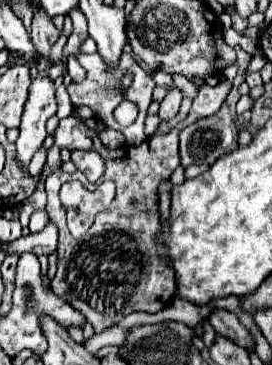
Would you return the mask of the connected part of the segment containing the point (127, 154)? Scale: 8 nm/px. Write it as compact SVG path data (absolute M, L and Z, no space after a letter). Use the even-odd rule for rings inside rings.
M228 80L220 82L218 86L208 86L202 84L200 92L192 104L192 110L188 114L188 118L184 122L180 122L170 134L166 136L150 136L146 138L146 144L140 146L120 146L116 150L104 150L102 152L102 160L106 166L104 178L102 180L112 180L116 184L116 198L110 204L110 208L102 214L96 216L92 228L80 238L74 240L67 226L67 216L60 204L58 198L58 190L64 182L72 180L72 178L82 178L82 172L74 172L74 174L64 174L64 172L54 172L46 178L46 192L48 192L48 218L52 224L58 226L60 230L60 238L58 238L58 272L52 280L52 292L60 298L64 298L72 308L80 310L86 320L94 326L96 332L104 332L106 328L118 324L126 314L136 312L136 310L146 310L146 312L158 312L166 306L166 302L174 296L176 292L176 280L174 274L166 272L166 260L164 256L158 256L158 246L156 246L156 236L160 232L160 220L158 220L158 186L166 180L170 180L172 172L176 170L176 166L180 164L180 156L178 156L178 134L194 124L196 120L204 118L204 116L212 116L214 112L218 112L218 108L222 106L224 98L228 96L232 84Z

